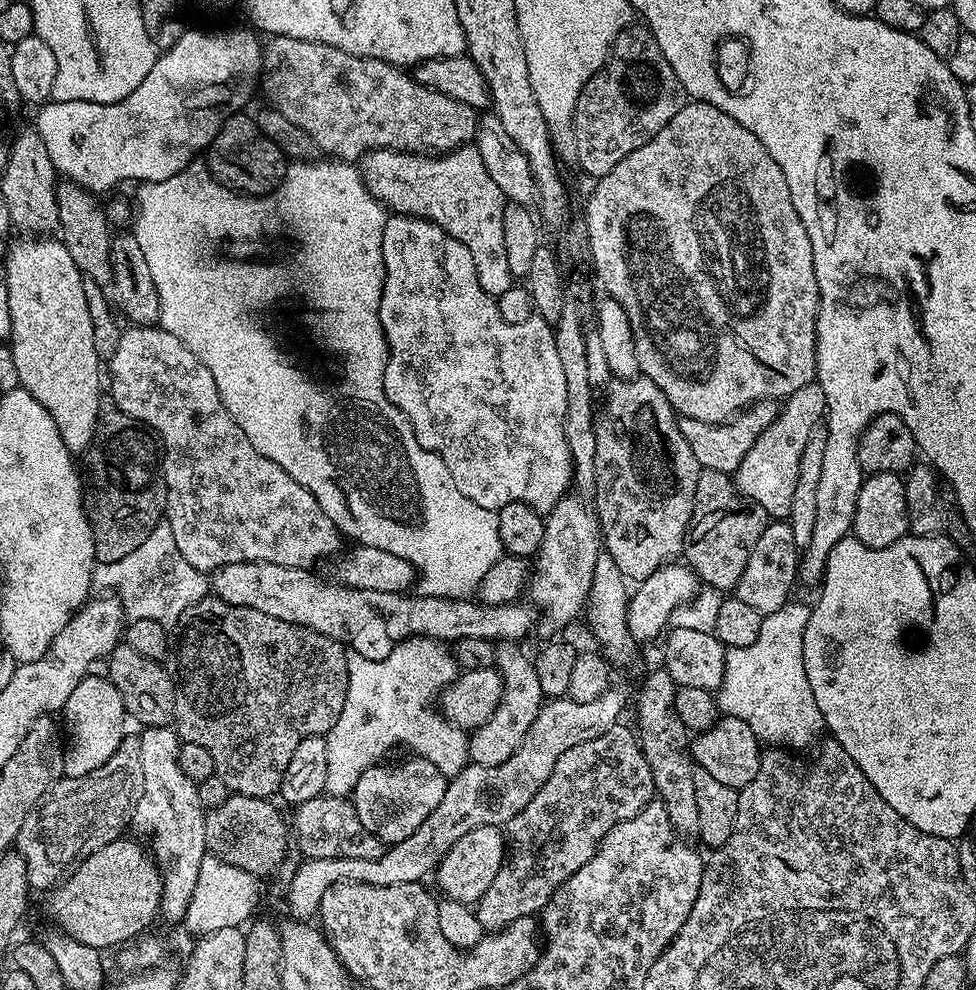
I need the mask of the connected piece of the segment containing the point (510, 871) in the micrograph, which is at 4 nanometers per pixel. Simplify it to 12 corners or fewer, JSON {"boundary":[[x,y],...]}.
{"boundary":[[637,733],[573,746],[506,826],[489,933],[544,911],[656,796]]}

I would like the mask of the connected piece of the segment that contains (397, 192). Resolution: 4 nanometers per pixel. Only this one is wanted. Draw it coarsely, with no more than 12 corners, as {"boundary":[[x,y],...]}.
{"boundary":[[475,143],[379,148],[358,167],[385,209],[470,250],[478,282],[514,286],[506,201]]}

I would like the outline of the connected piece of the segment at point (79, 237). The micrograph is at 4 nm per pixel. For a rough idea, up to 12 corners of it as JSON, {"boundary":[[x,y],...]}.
{"boundary":[[57,183],[58,236],[85,280],[116,291],[99,199]]}

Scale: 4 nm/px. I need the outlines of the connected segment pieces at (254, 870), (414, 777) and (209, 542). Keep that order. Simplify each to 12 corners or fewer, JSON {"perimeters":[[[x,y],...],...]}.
{"perimeters":[[[262,796],[205,811],[213,857],[268,876],[290,824]],[[429,760],[367,768],[350,799],[385,845],[430,818],[448,780]],[[125,327],[110,400],[162,441],[190,566],[311,569],[314,494],[254,450],[206,370]]]}

